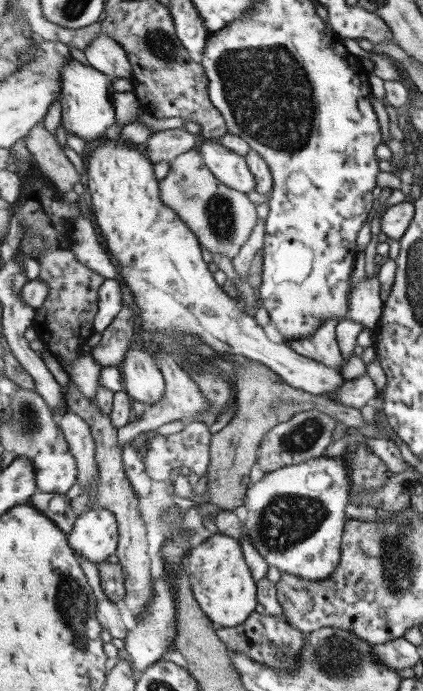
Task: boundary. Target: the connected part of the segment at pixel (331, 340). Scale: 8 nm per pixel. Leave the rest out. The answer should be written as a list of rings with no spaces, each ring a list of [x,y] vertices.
[[[336,318],[325,320],[315,333],[307,335],[307,337],[299,337],[289,341],[289,346],[295,352],[301,353],[303,356],[321,361],[333,369],[344,370],[347,362],[343,358],[339,341],[337,340],[337,327],[339,321]]]

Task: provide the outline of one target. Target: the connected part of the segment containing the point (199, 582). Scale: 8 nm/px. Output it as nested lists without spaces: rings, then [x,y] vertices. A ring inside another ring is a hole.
[[[218,533],[197,543],[188,556],[185,568],[196,600],[217,626],[236,627],[244,623],[260,603],[256,577],[245,559],[243,545],[231,536]]]

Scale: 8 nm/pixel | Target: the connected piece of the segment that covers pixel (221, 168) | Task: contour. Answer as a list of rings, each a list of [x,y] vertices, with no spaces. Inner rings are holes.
[[[216,140],[204,141],[199,149],[208,168],[224,185],[245,194],[258,190],[258,181],[249,169],[246,157],[229,150]]]

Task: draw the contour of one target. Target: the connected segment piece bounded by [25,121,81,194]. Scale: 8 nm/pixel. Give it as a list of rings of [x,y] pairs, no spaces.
[[[44,121],[37,124],[25,142],[42,173],[62,194],[72,192],[75,184],[81,183],[81,174],[74,170],[71,160],[61,150],[59,140],[45,127]]]

